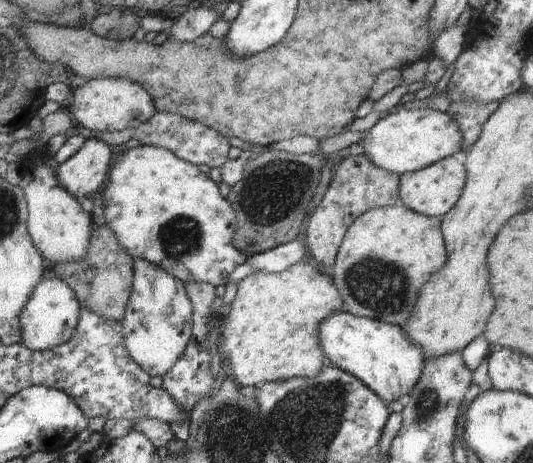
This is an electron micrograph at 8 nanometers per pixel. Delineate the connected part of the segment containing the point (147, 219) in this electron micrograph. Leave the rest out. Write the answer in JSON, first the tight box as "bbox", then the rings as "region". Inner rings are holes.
{"bbox":[102,145,249,285],"region":[[[137,145],[127,148],[110,164],[102,194],[106,225],[115,233],[117,242],[132,259],[145,259],[185,283],[225,285],[239,264],[249,258],[234,248],[238,224],[236,212],[219,193],[217,183],[201,172],[197,165],[177,158],[161,147]]]}

